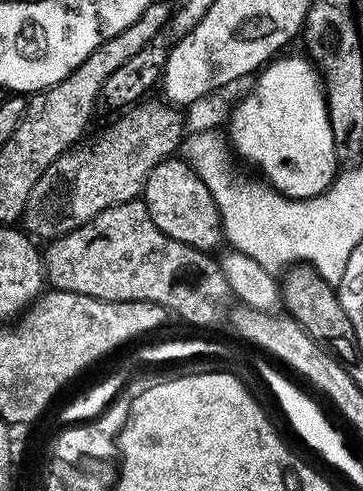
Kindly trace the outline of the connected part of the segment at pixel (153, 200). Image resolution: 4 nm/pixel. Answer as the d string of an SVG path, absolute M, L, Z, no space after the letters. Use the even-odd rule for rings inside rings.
M169 158L159 162L147 175L146 185L143 187L141 199L146 202L146 209L156 222L156 226L168 238L176 242L184 242L184 246L199 248L201 252L213 253L214 247L223 243L222 219L220 210L200 174L192 170L192 166L185 158Z

